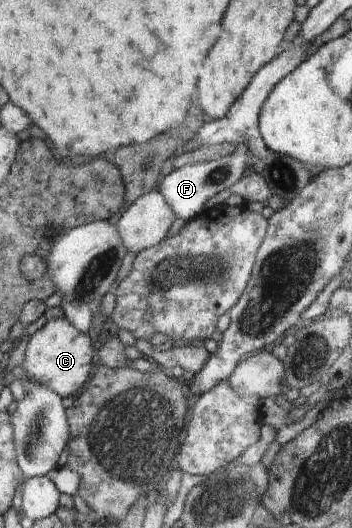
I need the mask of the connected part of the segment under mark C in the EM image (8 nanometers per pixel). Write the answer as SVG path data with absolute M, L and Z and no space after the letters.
M65 316L47 320L45 325L35 332L26 346L23 379L35 380L47 384L62 398L75 397L91 373L93 363L93 341L89 333L79 331Z

